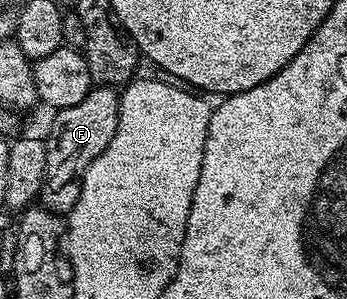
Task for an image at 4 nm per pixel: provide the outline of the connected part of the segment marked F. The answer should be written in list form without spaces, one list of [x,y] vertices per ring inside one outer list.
[[[94,86],[87,98],[75,106],[58,108],[52,113],[53,125],[45,140],[47,150],[47,174],[41,188],[40,203],[50,212],[67,214],[79,202],[81,179],[99,154],[107,150],[107,142],[115,138],[115,126],[119,126],[119,102],[121,97],[117,88]]]

